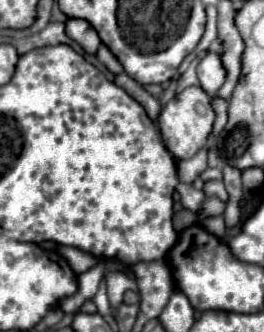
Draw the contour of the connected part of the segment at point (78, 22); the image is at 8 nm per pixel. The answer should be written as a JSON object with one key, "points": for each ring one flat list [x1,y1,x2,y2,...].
{"points":[[68,19,65,26,66,33,70,39,74,39,86,53,94,55,96,49,100,47,100,37,98,33,92,29,92,25,84,19]]}

